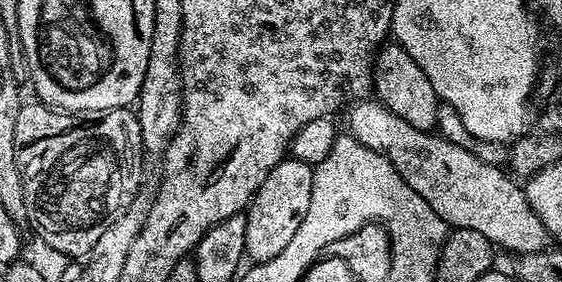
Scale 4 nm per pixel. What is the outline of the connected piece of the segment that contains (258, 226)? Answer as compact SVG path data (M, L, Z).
M286 157L270 173L266 173L266 181L258 185L252 195L252 201L246 208L246 249L245 256L253 264L270 261L270 257L278 257L286 245L290 245L294 233L298 233L298 225L302 225L302 217L306 217L306 209L310 209L310 189L312 188L313 164L303 163L297 159Z

